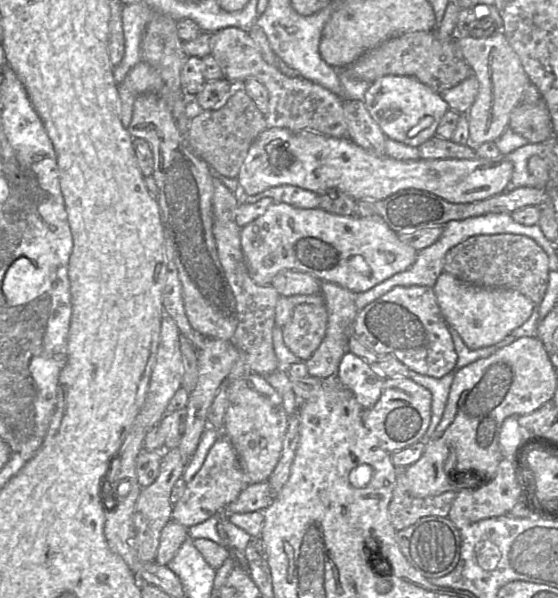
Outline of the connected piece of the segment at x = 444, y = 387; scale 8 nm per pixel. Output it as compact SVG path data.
M409 370L408 377L415 383L425 387L432 395L430 425L419 442L426 444L439 424L448 400L451 384L454 380L454 371L442 378L433 378Z

